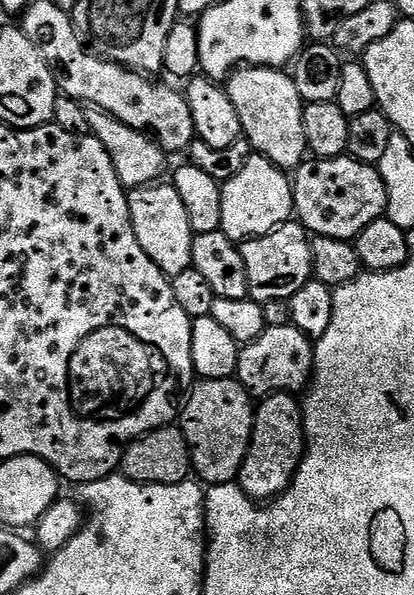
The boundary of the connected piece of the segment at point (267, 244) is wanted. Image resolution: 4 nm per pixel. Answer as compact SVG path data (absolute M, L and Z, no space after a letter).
M289 219L261 237L255 237L240 245L242 260L246 262L246 279L250 279L248 296L253 301L287 301L306 283L313 280L312 237L299 220Z

